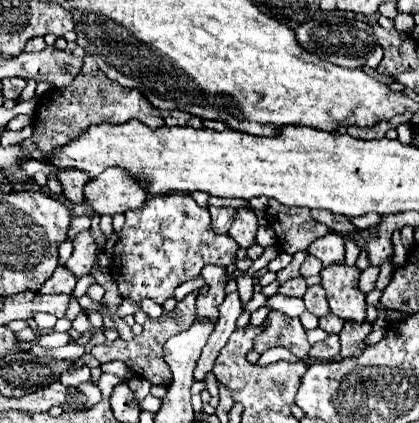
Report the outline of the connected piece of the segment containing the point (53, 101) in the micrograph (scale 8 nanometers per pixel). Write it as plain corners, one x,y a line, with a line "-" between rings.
85,54
83,72
75,78
75,84
71,84
71,88
63,90
53,88
39,98
33,114
33,136
25,140
21,146
43,148
43,152
49,152
59,144
67,144
71,136
79,136
79,132
85,132
91,124
101,124
101,122
123,124
127,120
139,120
149,128
163,126
163,118
159,116
157,108
151,108
151,104
147,104
139,92
107,80
107,76
95,64
93,56

